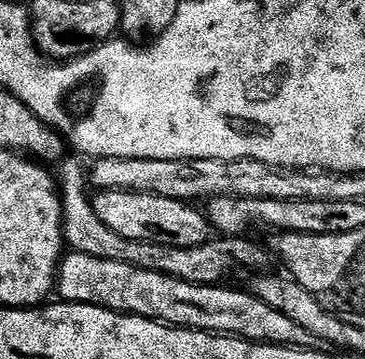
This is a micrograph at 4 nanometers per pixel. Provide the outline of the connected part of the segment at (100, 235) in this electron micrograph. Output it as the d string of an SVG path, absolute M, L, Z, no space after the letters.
M65 161L61 165L61 173L59 172L59 189L63 194L63 204L65 206L65 218L63 219L63 227L65 228L65 243L72 252L82 253L83 255L91 255L95 259L111 259L115 263L127 263L131 267L139 267L143 271L155 271L159 275L167 275L174 277L180 281L187 283L195 283L196 285L220 285L228 282L228 277L232 273L237 273L240 269L261 269L257 271L265 271L271 262L271 253L264 244L256 245L255 242L249 241L248 236L243 237L227 237L218 236L216 239L205 241L199 247L167 247L163 243L151 243L150 241L140 241L139 239L123 239L123 235L115 235L115 231L111 231L111 227L107 227L107 223L103 223L103 219L99 219L99 215L95 215L95 207L93 206L93 197L91 196L90 186L87 184L87 173L77 161Z

